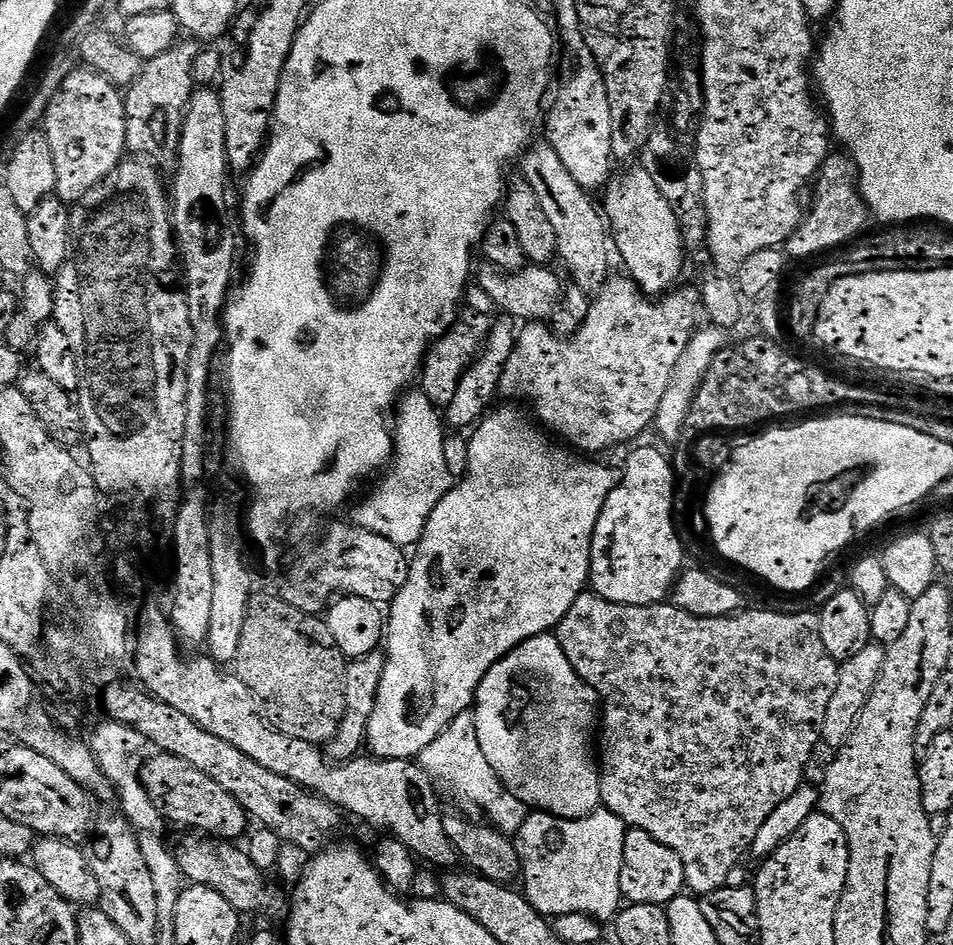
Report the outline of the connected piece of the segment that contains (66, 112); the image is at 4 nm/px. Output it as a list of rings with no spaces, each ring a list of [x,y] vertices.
[[[87,66],[72,72],[44,114],[42,131],[54,154],[55,199],[74,206],[125,159],[126,110],[121,89]]]

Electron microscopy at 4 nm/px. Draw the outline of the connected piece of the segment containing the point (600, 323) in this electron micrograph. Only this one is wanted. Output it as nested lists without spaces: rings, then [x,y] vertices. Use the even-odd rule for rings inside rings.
[[[616,274],[595,293],[582,326],[573,336],[561,338],[544,322],[525,323],[519,329],[514,354],[510,354],[510,362],[506,362],[500,396],[509,396],[512,402],[529,400],[536,411],[535,419],[553,437],[580,454],[604,452],[642,435],[653,427],[659,402],[670,386],[678,358],[698,331],[696,315],[699,317],[702,312],[700,297],[693,289],[691,292],[682,288],[669,291],[653,302],[627,275]]]

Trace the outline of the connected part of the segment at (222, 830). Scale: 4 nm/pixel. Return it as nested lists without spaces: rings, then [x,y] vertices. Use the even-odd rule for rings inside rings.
[[[152,754],[140,768],[141,782],[150,796],[150,801],[161,811],[169,825],[181,824],[184,828],[197,828],[197,833],[207,834],[229,842],[239,841],[244,831],[249,831],[248,812],[214,778],[208,778],[190,762],[177,756]],[[248,828],[248,829],[247,829]]]

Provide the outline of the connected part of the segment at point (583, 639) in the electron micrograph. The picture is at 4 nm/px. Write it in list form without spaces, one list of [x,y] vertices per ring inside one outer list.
[[[585,590],[576,599],[574,606],[570,606],[566,618],[562,618],[562,622],[554,630],[554,635],[558,638],[562,650],[566,650],[566,658],[570,658],[570,666],[574,666],[577,674],[600,695],[602,705],[602,731],[598,736],[600,803],[609,812],[618,814],[618,818],[622,818],[622,822],[628,828],[646,830],[646,834],[650,834],[650,838],[662,842],[662,846],[670,846],[670,850],[674,850],[674,854],[678,854],[678,858],[682,858],[682,870],[684,871],[684,883],[687,891],[695,894],[697,897],[702,897],[714,890],[725,887],[730,870],[739,867],[742,862],[740,859],[743,856],[747,857],[749,855],[754,837],[758,834],[758,829],[766,826],[766,818],[770,818],[770,814],[774,814],[774,810],[778,810],[778,806],[782,806],[782,802],[786,802],[786,798],[790,798],[790,794],[797,792],[800,785],[805,783],[804,771],[806,770],[806,762],[809,761],[811,750],[813,750],[815,744],[822,738],[824,719],[826,718],[826,706],[830,706],[830,698],[834,695],[834,686],[838,686],[840,664],[834,658],[830,658],[830,654],[826,654],[826,646],[822,646],[822,634],[818,634],[818,622],[820,618],[815,611],[796,612],[791,616],[788,612],[748,612],[749,610],[741,610],[735,616],[710,618],[709,616],[695,616],[694,614],[690,614],[686,610],[676,607],[671,602],[618,604],[609,599],[609,597],[608,600],[604,596],[595,596],[592,590]]]

